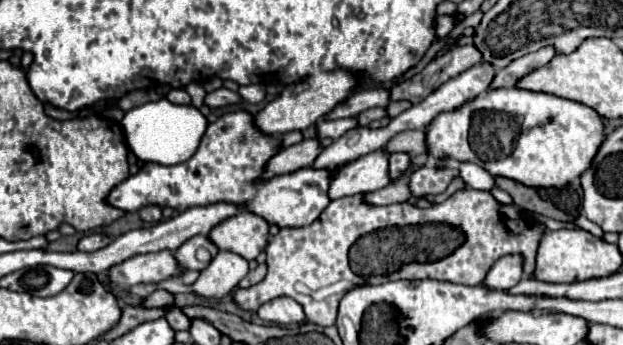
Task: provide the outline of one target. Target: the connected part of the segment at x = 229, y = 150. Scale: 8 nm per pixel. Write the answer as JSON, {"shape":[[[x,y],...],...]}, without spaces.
{"shape":[[[231,111],[221,115],[211,123],[191,159],[171,167],[159,163],[145,163],[139,173],[127,177],[123,183],[113,187],[109,193],[109,203],[123,211],[139,211],[147,205],[171,207],[175,211],[185,211],[197,205],[211,203],[233,203],[243,205],[247,211],[263,217],[269,225],[277,227],[307,227],[321,211],[329,205],[329,185],[341,167],[333,169],[313,169],[303,167],[293,173],[275,175],[263,179],[263,171],[271,157],[281,151],[281,139],[265,135],[255,125],[249,111]]]}

